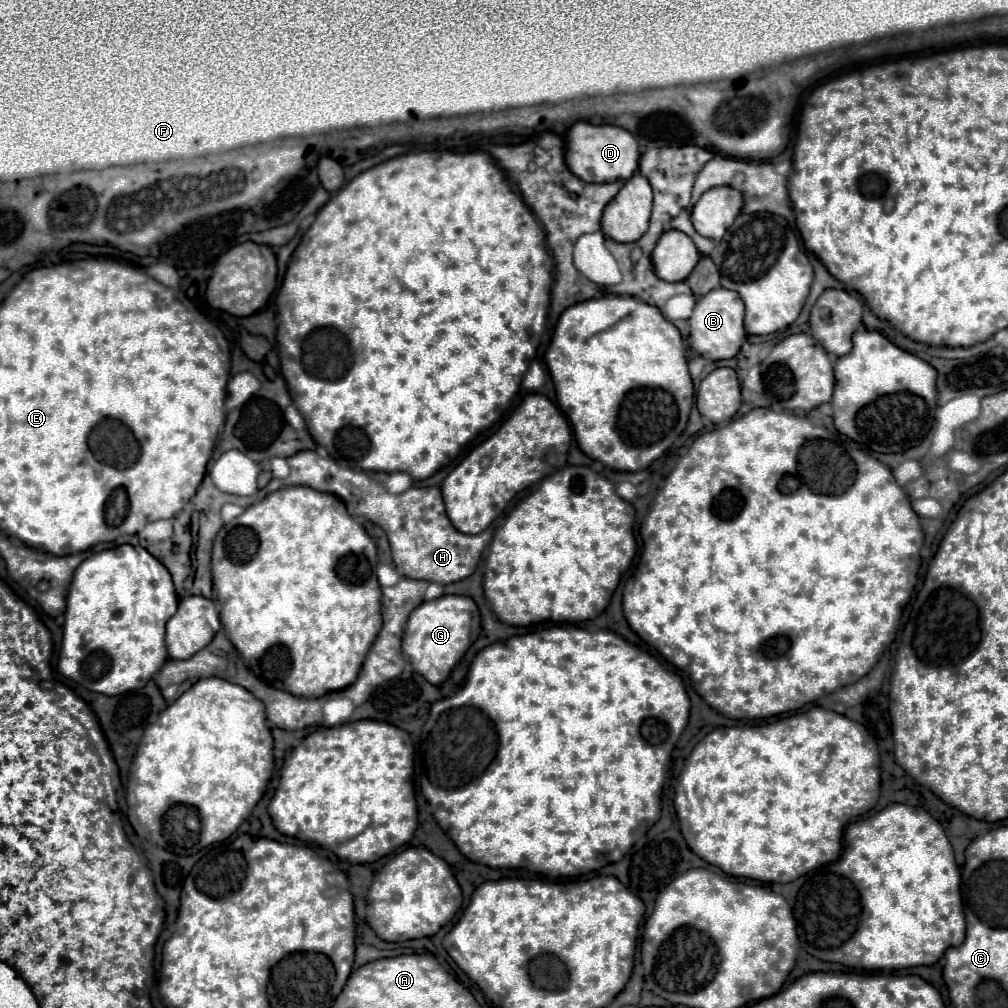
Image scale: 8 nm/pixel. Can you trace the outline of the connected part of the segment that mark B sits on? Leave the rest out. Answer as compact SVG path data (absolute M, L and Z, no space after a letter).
M723 287L709 291L709 295L705 295L697 301L693 315L689 319L691 349L711 361L735 357L739 353L743 341L747 339L747 333L743 327L743 317L745 317L745 305L741 303L741 297L737 295L737 291L729 291Z

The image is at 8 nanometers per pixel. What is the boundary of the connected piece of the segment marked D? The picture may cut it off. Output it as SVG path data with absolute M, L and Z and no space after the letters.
M577 121L565 135L565 163L573 175L587 183L607 183L615 179L629 179L639 167L639 145L635 137L615 125L591 125Z

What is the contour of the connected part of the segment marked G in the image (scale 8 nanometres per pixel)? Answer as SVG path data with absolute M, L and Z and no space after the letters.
M443 595L413 609L413 615L409 615L403 635L403 655L409 657L413 669L429 683L443 683L455 663L479 637L479 631L481 621L475 601L465 595Z

